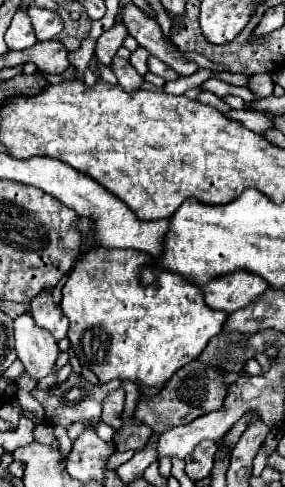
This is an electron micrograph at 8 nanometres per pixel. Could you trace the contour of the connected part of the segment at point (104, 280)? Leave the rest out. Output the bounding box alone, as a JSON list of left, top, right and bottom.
[60,247,228,387]

